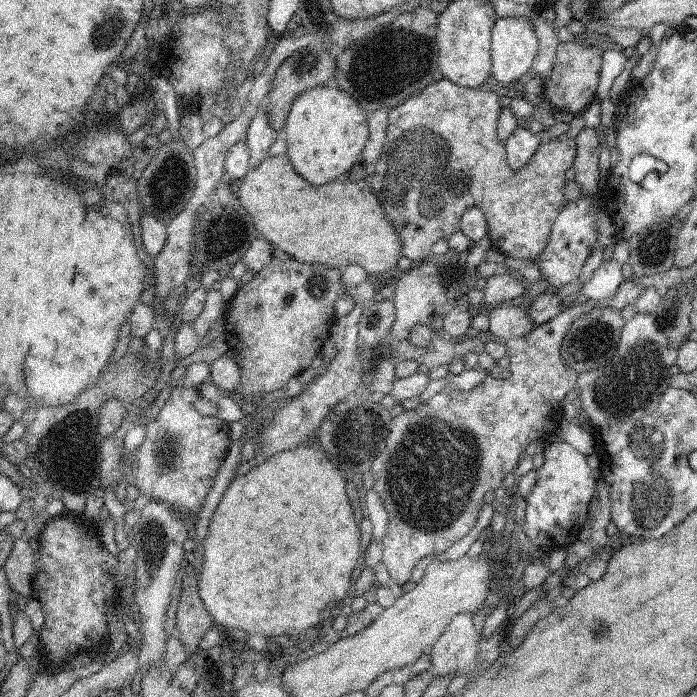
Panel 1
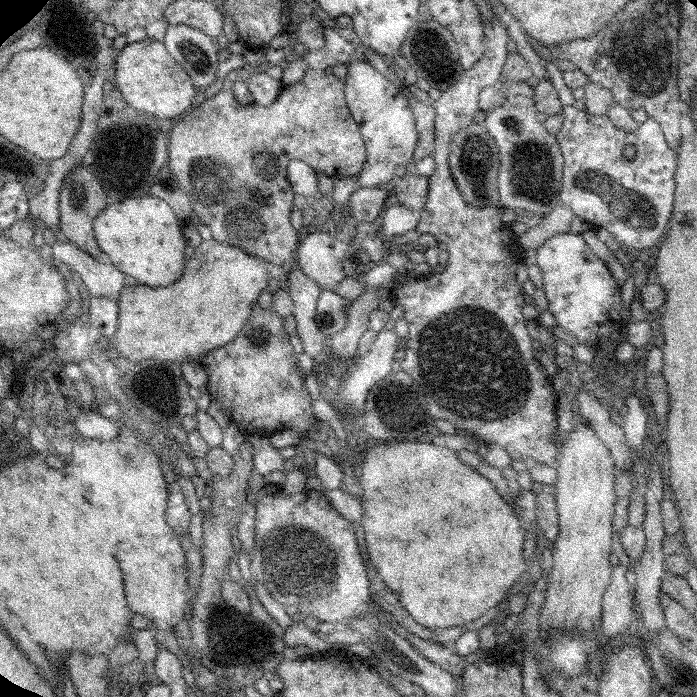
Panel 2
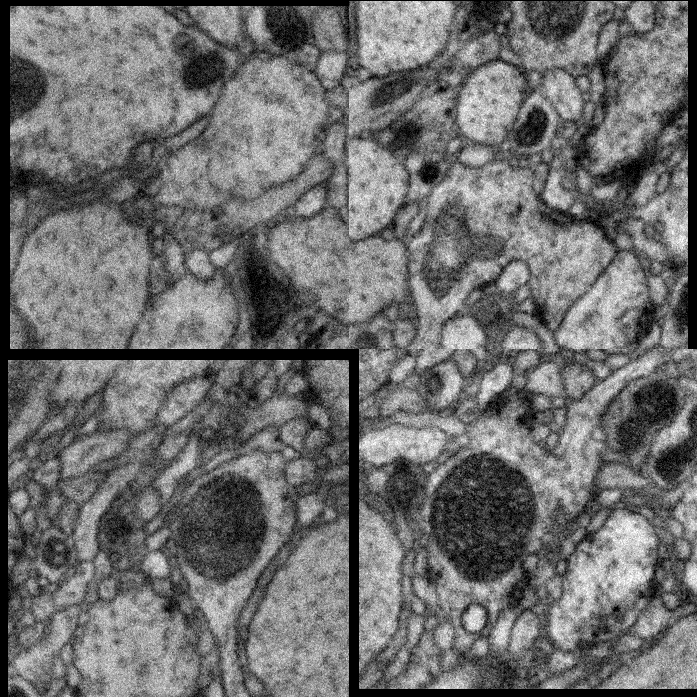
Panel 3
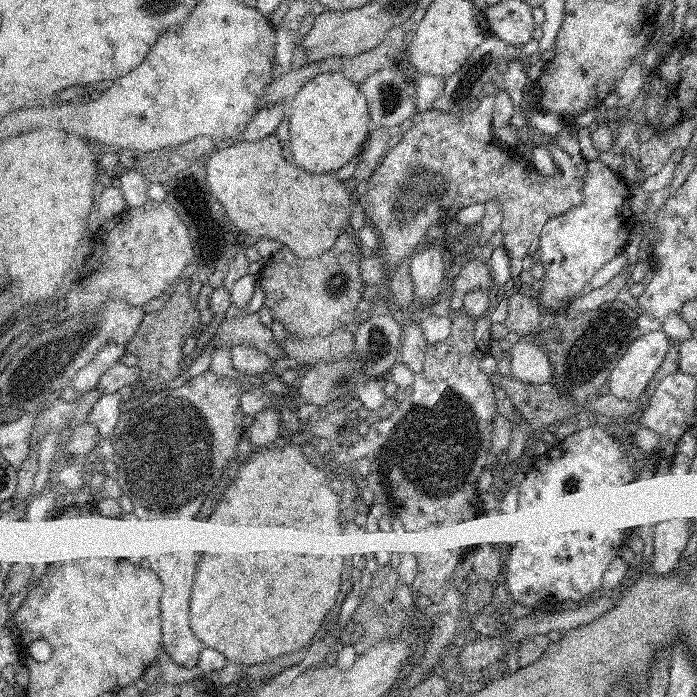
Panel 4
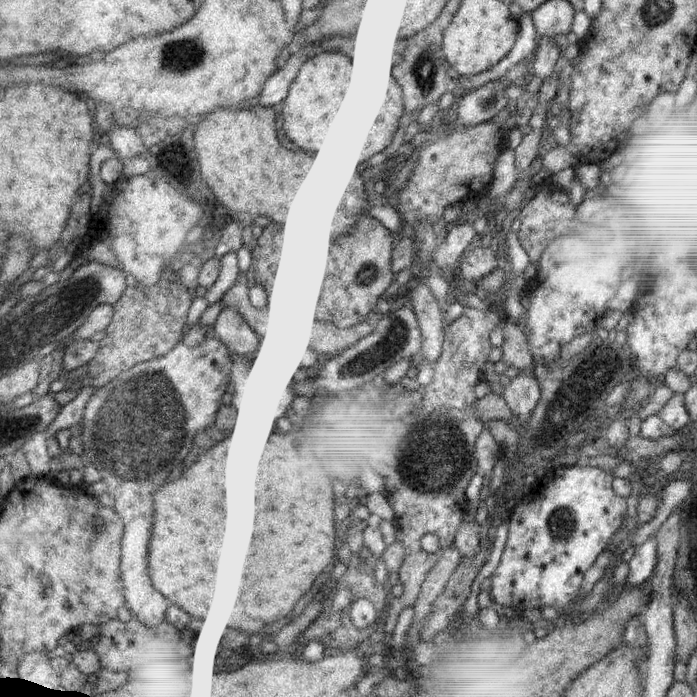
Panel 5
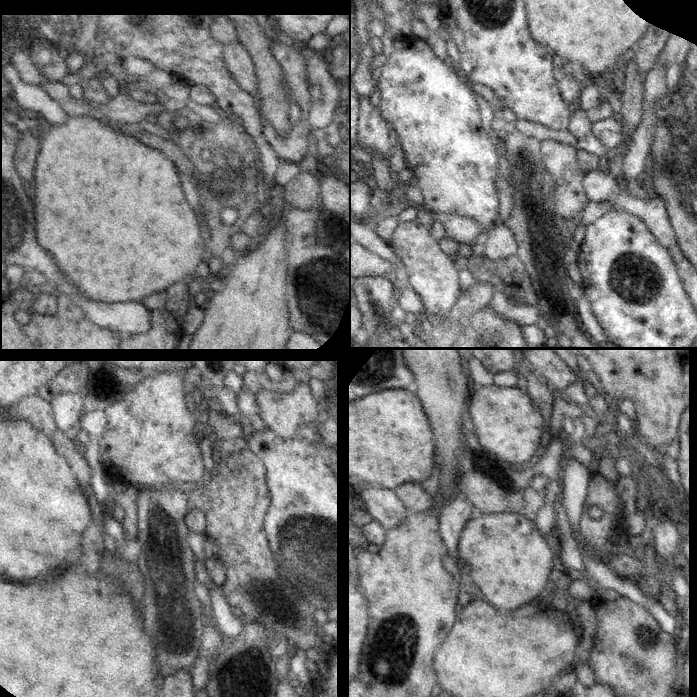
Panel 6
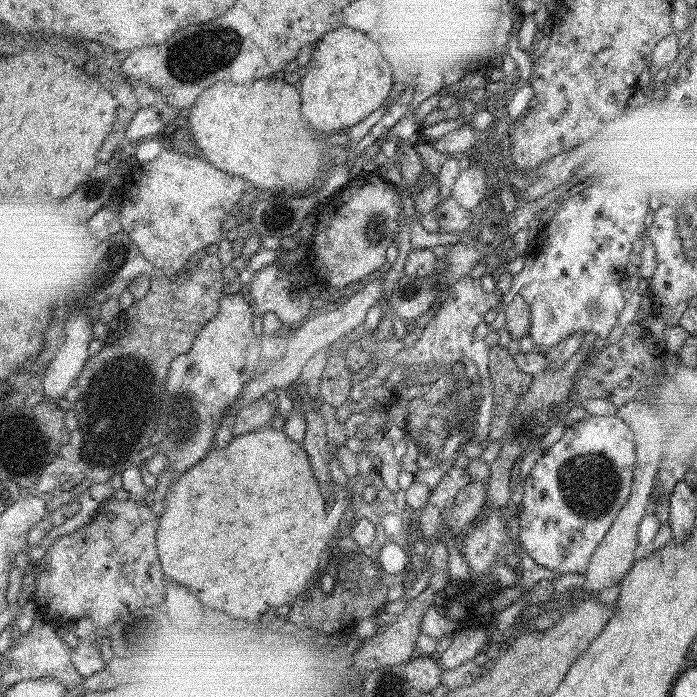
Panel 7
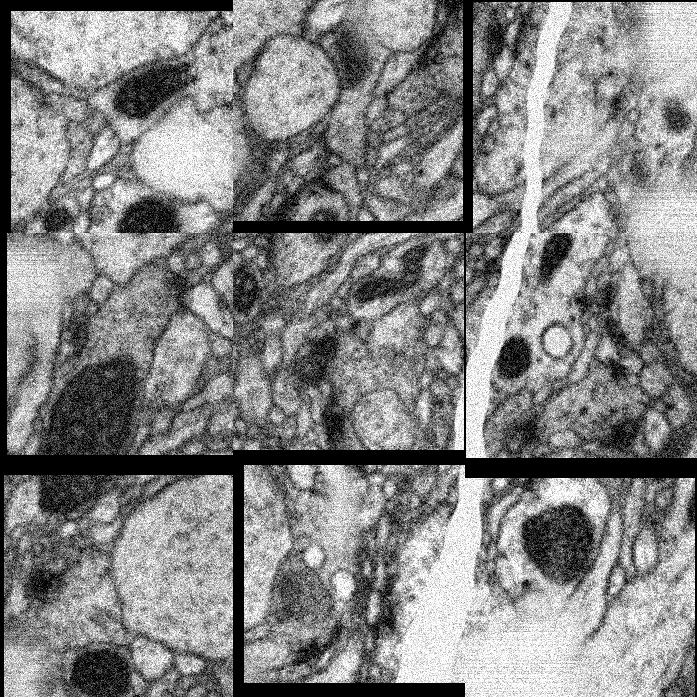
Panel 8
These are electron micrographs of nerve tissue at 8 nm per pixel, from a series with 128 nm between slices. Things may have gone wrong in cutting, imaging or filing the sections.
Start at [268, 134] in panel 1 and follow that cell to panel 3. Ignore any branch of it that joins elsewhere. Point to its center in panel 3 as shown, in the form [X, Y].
[335, 140]

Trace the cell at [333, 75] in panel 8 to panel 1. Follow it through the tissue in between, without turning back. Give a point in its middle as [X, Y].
[327, 133]

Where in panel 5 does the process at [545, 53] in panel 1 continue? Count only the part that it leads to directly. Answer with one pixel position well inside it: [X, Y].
[554, 19]

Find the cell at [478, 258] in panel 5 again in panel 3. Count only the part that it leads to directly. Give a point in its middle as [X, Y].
[521, 343]

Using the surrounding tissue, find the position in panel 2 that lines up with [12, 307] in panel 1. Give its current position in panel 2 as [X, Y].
[86, 596]

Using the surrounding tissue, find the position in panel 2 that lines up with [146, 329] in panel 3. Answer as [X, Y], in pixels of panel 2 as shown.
[102, 505]

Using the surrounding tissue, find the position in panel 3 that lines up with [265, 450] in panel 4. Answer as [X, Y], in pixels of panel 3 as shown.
[323, 520]

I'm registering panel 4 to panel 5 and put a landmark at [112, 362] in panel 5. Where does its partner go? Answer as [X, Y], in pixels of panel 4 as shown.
[139, 391]

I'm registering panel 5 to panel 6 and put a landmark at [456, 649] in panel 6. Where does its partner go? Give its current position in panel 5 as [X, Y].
[226, 112]

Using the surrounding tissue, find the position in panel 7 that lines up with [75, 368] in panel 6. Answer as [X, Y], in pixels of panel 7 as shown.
[178, 112]

